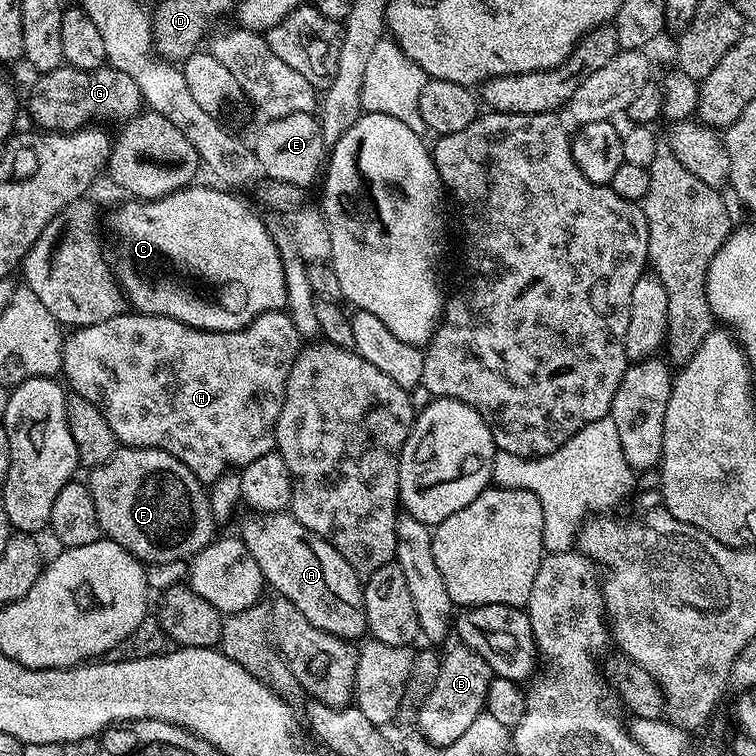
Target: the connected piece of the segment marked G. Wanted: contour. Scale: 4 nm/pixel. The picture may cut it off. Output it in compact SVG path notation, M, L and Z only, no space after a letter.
M61 66L37 75L36 85L28 96L28 116L33 120L37 129L45 132L76 132L79 128L89 127L93 122L104 122L100 120L120 120L127 122L133 116L139 116L145 107L142 90L134 83L130 74L122 74L122 70L105 66L94 70L78 70Z

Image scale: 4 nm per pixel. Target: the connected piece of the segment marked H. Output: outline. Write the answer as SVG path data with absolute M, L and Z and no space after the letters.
M132 310L127 314L110 318L106 322L98 322L94 326L71 329L63 337L62 376L65 376L63 379L66 381L67 387L75 395L86 398L86 402L100 405L106 422L110 422L110 430L114 430L116 439L121 445L129 448L157 448L168 452L174 458L178 458L178 462L182 462L188 467L200 479L201 484L211 486L223 472L227 472L229 469L239 469L243 465L254 462L254 458L262 458L262 454L275 449L276 423L278 414L282 410L286 382L301 347L302 338L287 311L284 310L262 314L236 332L211 332L194 326L186 326L169 316L146 316Z

